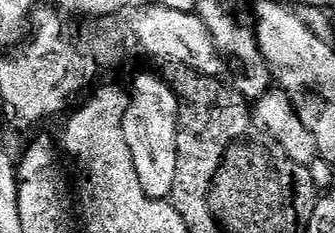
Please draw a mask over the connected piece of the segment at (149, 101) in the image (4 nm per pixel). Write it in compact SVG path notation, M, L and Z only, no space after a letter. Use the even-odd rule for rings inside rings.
M140 75L133 81L122 121L122 133L126 133L126 145L130 145L134 169L138 169L138 181L142 181L142 189L146 189L151 199L167 200L174 189L181 149L181 144L176 143L176 114L180 107L181 100L167 78Z

